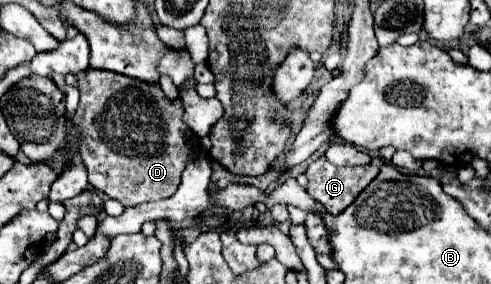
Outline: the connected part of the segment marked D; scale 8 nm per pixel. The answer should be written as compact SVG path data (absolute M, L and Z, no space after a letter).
M87 69L83 75L75 75L79 83L81 101L75 111L75 127L79 129L79 145L87 155L79 155L89 177L89 185L111 199L117 199L121 205L137 205L145 201L167 199L175 193L181 173L189 159L189 143L185 137L185 129L189 129L183 121L183 105L181 101L169 101L159 85L149 85L139 79L125 77L121 73Z

